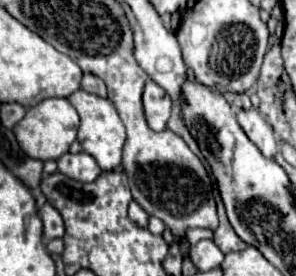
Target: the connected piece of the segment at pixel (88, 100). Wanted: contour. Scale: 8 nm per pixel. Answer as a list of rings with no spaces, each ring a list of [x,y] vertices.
[[[78,89],[68,97],[70,105],[78,111],[80,115],[80,127],[78,127],[78,143],[82,145],[82,151],[92,155],[96,163],[100,165],[102,171],[114,171],[122,163],[122,147],[126,141],[126,129],[114,109],[114,105],[108,99],[96,97],[92,93],[86,93]]]

